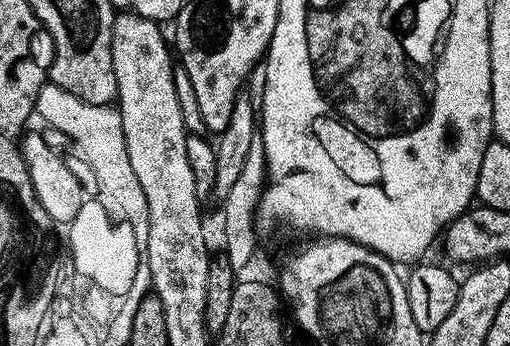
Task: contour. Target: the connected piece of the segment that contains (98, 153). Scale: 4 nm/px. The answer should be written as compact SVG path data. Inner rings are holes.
M47 81L38 94L36 115L74 142L75 149L82 154L82 159L98 186L97 198L107 209L113 209L119 216L122 214L129 222L129 230L136 229L145 237L148 233L148 201L144 201L144 189L140 189L140 181L136 181L136 173L132 173L132 161L128 161L128 149L124 145L122 132L122 115L117 106L85 103Z

